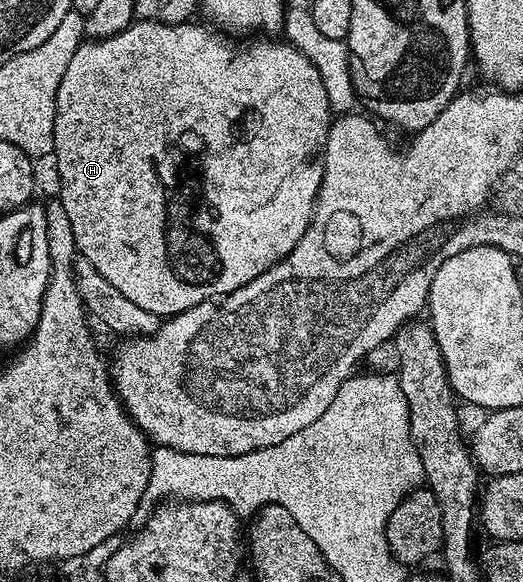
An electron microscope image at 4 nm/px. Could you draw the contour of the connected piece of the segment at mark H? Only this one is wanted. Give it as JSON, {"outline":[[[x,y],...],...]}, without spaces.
{"outline":[[[140,19],[121,34],[113,34],[104,40],[88,39],[79,45],[73,58],[69,58],[55,103],[53,161],[59,171],[57,199],[65,206],[65,215],[73,225],[78,255],[89,258],[89,262],[97,266],[101,278],[117,286],[129,302],[160,318],[181,314],[214,296],[227,296],[265,274],[265,270],[295,249],[311,225],[311,215],[315,212],[315,199],[319,197],[323,177],[323,152],[333,123],[321,74],[292,43],[279,38],[251,38],[248,44],[234,44],[226,31],[206,23],[195,23],[163,24],[159,20]]]}

